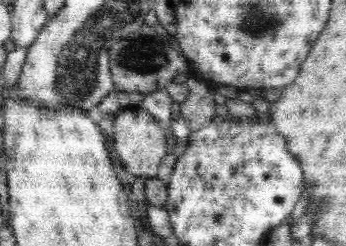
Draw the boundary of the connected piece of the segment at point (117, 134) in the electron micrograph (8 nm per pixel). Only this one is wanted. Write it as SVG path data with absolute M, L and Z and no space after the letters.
M139 106L120 110L113 122L114 152L124 164L124 170L144 178L157 177L158 166L166 154L166 132L146 109Z

